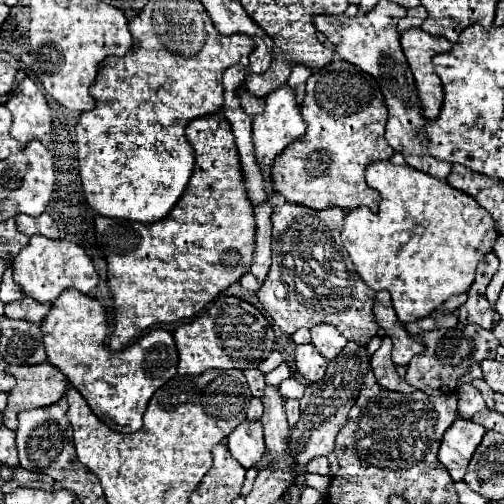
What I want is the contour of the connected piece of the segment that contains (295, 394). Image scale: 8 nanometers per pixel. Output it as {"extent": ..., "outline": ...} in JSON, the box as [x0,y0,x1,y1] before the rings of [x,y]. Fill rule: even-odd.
{"extent":[278,378,305,400],"outline":[[[288,378],[279,384],[278,389],[285,398],[300,400],[304,395],[305,385],[296,378]]]}

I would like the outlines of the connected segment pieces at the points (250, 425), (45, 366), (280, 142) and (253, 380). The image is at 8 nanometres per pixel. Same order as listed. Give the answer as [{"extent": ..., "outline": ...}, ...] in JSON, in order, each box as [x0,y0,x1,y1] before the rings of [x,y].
[{"extent":[226,420,266,468],"outline":[[[260,420],[238,424],[232,430],[232,434],[226,438],[226,446],[244,468],[258,464],[266,452]]]},{"extent":[2,362,68,430],"outline":[[[48,362],[36,366],[6,366],[6,372],[16,378],[16,386],[8,392],[8,404],[2,412],[2,422],[10,430],[16,430],[20,410],[50,406],[58,402],[68,388],[66,376]]]},{"extent":[252,84,306,168],"outline":[[[288,84],[280,86],[276,92],[272,92],[266,98],[266,108],[260,116],[256,116],[252,120],[252,138],[254,138],[254,156],[260,168],[266,168],[272,164],[272,160],[288,146],[292,144],[296,138],[300,138],[304,134],[306,126],[300,118],[300,108],[294,100],[294,92],[290,90]]]},{"extent":[244,370,266,398],"outline":[[[246,370],[244,376],[246,376],[246,380],[248,380],[250,392],[252,392],[254,396],[260,398],[260,396],[262,396],[262,390],[264,390],[264,386],[266,386],[266,382],[264,382],[264,374],[262,374],[260,370]]]}]

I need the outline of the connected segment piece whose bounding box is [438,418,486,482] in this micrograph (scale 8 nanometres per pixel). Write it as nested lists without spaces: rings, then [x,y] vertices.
[[[456,418],[454,424],[446,430],[438,450],[438,460],[446,466],[454,482],[464,480],[468,462],[478,448],[484,432],[486,430],[480,424],[462,418]]]

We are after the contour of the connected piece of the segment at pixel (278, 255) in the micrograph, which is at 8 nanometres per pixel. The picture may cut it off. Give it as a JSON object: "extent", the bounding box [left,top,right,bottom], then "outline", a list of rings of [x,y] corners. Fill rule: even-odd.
{"extent":[258,202,378,346],"outline":[[[284,202],[272,214],[272,266],[258,300],[284,334],[316,324],[332,324],[346,340],[368,346],[378,324],[372,314],[376,292],[356,274],[340,240],[342,210],[306,210]]]}

